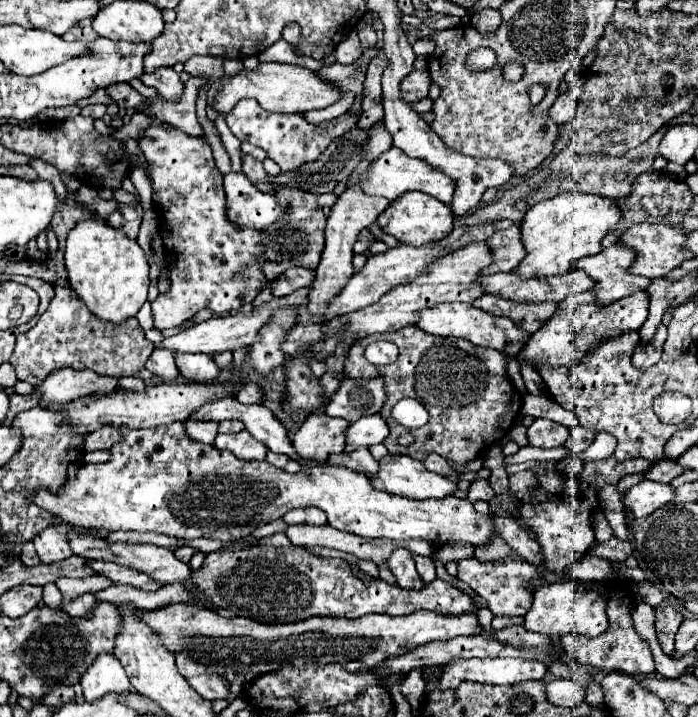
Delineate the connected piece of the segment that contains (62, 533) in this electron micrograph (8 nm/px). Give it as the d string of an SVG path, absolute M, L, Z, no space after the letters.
M58 523L58 525L46 527L42 533L38 533L32 539L42 563L56 563L72 555L68 531L70 531L68 523Z

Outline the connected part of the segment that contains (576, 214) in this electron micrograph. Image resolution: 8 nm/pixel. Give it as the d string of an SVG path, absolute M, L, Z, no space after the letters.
M560 193L552 199L540 201L536 203L522 219L520 227L522 227L522 241L524 247L528 251L526 259L514 269L516 273L524 275L524 277L542 277L542 275L558 275L558 273L566 273L572 269L572 265L586 257L586 255L596 255L598 251L602 251L602 239L608 235L610 227L618 225L618 221L622 219L622 209L616 205L616 199L600 195L600 193Z

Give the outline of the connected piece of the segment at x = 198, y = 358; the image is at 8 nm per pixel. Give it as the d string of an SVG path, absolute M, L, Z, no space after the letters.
M204 353L176 355L176 367L180 369L180 375L186 381L194 381L194 383L214 383L220 375L216 363Z

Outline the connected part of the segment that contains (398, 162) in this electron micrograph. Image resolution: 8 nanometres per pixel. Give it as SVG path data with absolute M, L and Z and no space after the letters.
M390 147L378 159L370 161L368 169L362 175L358 175L358 185L366 195L380 195L380 197L386 197L388 201L398 199L406 191L422 191L450 205L452 195L454 195L454 181L448 179L448 175L434 171L434 167L430 167L428 163L422 163L422 159L406 157L398 147Z

